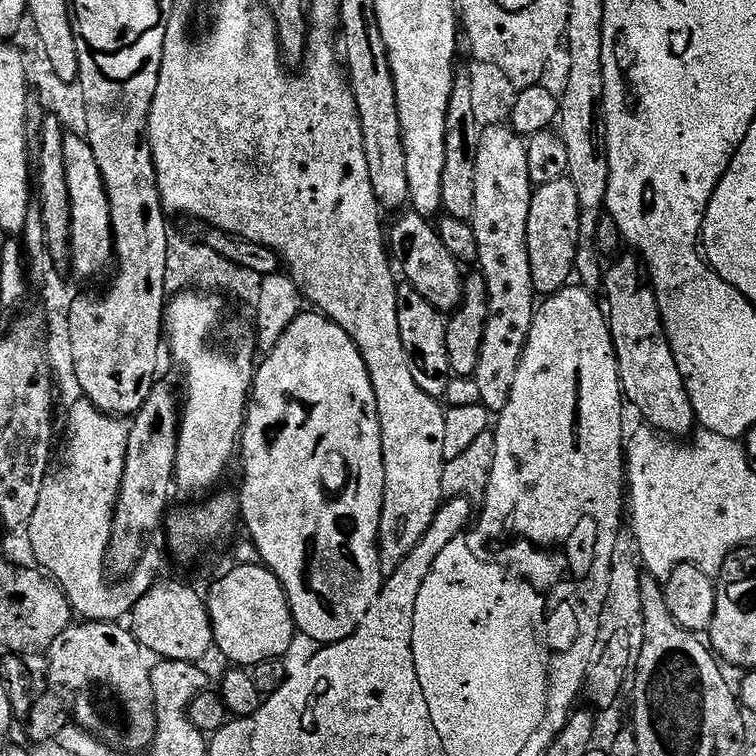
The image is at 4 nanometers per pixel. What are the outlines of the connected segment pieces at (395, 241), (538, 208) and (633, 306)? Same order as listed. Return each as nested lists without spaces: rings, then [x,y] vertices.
[[[411,210],[405,211],[404,214],[405,216],[392,229],[387,229],[387,251],[398,272],[400,267],[400,272],[411,291],[430,302],[430,306],[437,308],[440,313],[451,314],[460,307],[466,296],[464,280],[460,277],[461,265],[443,247],[437,231],[428,226],[429,221],[425,217]]]
[[[565,178],[539,185],[533,191],[526,222],[526,246],[532,275],[532,286],[541,297],[547,298],[573,279],[576,249],[580,239],[580,203],[572,181]]]
[[[632,256],[613,259],[602,276],[602,307],[612,335],[612,349],[616,352],[620,390],[623,399],[640,411],[644,419],[641,421],[647,427],[668,438],[684,438],[680,436],[687,437],[696,424],[692,399],[688,397],[668,335],[664,333],[656,294],[646,283],[641,261]]]

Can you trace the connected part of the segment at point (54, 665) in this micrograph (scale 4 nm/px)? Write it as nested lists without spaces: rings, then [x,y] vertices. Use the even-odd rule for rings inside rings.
[[[80,622],[71,628],[67,628],[53,642],[51,648],[46,653],[46,659],[48,659],[48,676],[56,684],[69,684],[72,687],[72,696],[76,699],[76,708],[74,704],[74,720],[88,735],[99,740],[107,748],[114,749],[117,754],[124,754],[124,752],[140,752],[140,754],[144,754],[151,748],[152,739],[156,736],[156,703],[154,702],[154,690],[152,689],[152,673],[150,671],[150,664],[144,661],[146,656],[139,642],[135,640],[127,627],[122,626],[122,628],[119,628],[120,626],[116,622]]]

